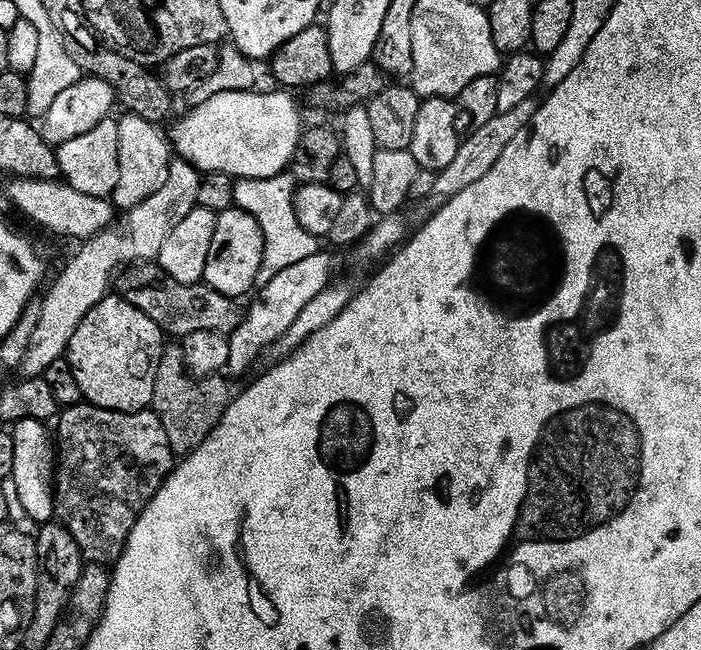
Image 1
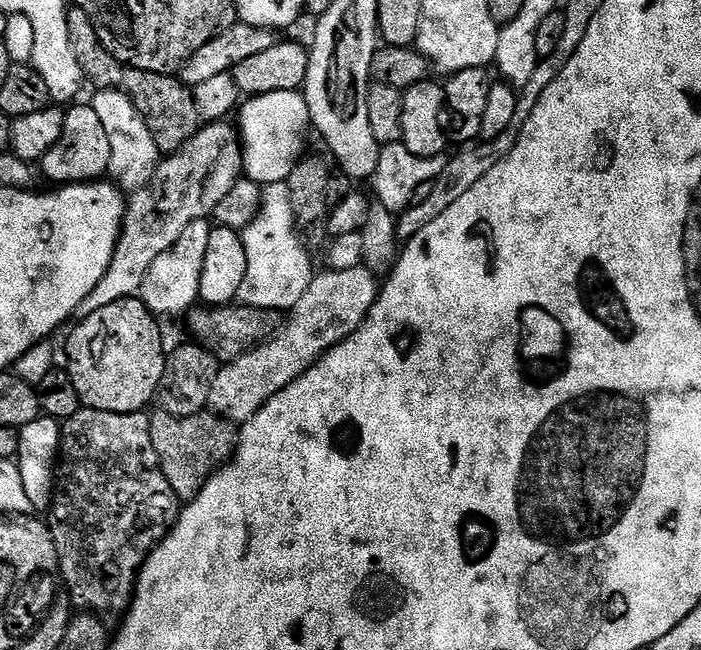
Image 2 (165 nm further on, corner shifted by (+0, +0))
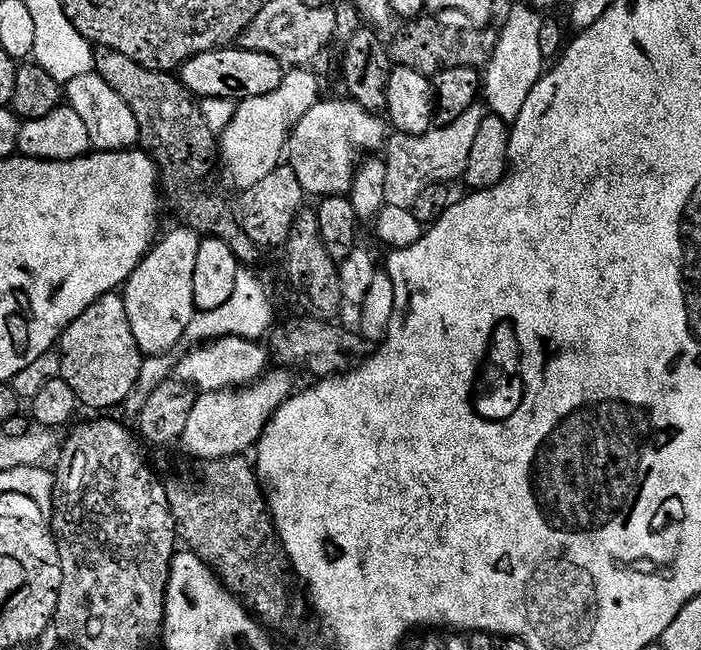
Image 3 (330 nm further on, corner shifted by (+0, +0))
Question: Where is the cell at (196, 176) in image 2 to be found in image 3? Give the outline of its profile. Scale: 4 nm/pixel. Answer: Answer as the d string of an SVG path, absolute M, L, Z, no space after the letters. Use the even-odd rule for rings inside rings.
M312 70L285 71L284 81L278 90L237 103L230 126L226 126L226 130L218 136L218 156L236 190L250 190L250 186L262 182L262 178L274 174L274 170L281 167L286 156L289 133L302 116L322 100L320 84L315 74L308 71Z

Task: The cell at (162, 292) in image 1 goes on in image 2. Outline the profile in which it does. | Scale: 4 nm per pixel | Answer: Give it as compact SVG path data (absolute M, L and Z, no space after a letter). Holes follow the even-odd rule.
M237 303L235 306L197 306L187 313L188 332L195 343L203 346L221 365L233 364L242 354L265 343L284 327L285 313L278 309L260 309Z

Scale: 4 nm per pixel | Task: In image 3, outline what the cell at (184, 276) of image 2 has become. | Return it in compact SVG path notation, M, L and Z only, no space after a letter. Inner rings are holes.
M176 226L173 232L168 232L165 236L163 233L144 255L144 261L136 267L128 283L123 285L122 295L126 314L130 318L130 330L134 334L134 342L145 357L171 353L174 349L172 347L183 341L186 328L197 312L194 302L194 265L198 259L201 239L194 229L187 226Z

